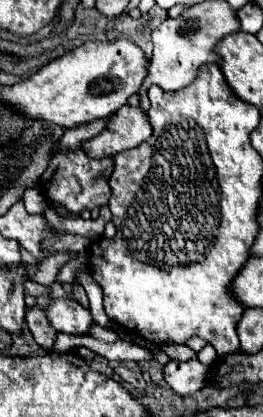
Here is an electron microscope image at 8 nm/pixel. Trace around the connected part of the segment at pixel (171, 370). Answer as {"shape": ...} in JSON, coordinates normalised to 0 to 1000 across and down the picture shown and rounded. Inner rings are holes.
{"shape":[[[745,859],[715,868],[646,863],[624,878],[624,916],[692,950],[753,940],[798,916],[798,906],[806,906],[806,882],[776,878]]]}

